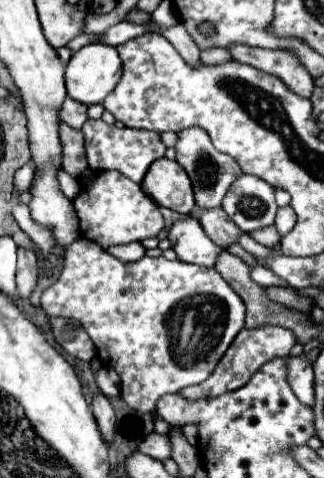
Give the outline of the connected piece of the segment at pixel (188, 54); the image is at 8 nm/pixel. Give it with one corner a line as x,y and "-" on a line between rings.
176,24
176,26
170,26
170,28
162,28
162,30
156,28
156,26
150,26
150,30
162,34
166,40
170,40
186,62
190,62
190,64
200,62
200,50
198,50
196,42
190,38
190,34
186,32
184,24

